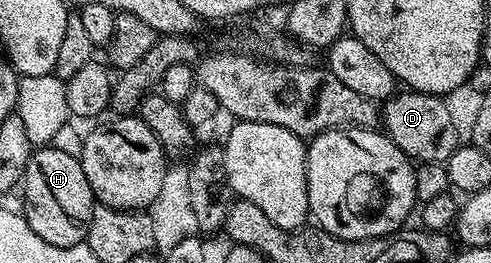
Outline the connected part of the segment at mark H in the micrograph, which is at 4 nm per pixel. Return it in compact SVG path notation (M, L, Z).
M37 146L33 150L22 180L22 214L42 241L59 247L73 247L87 240L88 226L98 204L90 189L90 181L86 181L86 173L82 173L79 158L56 146Z

